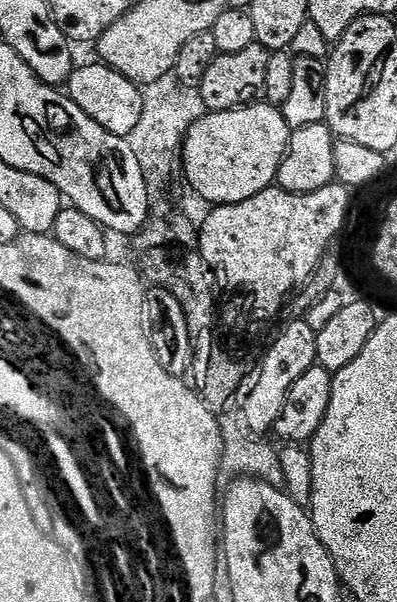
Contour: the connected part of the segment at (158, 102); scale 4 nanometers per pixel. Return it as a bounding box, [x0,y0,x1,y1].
[126,72,207,199]

